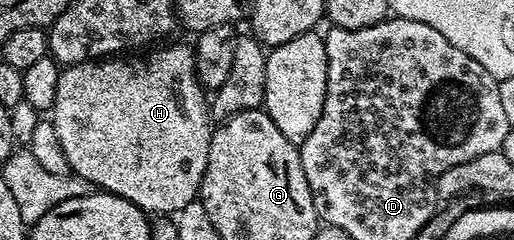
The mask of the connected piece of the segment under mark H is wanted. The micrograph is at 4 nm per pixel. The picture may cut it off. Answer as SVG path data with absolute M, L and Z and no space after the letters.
M167 45L148 51L153 53L113 55L61 68L58 95L54 95L50 110L69 170L96 183L100 191L118 195L149 215L174 215L186 203L197 200L214 128L206 90L195 71L193 46Z

